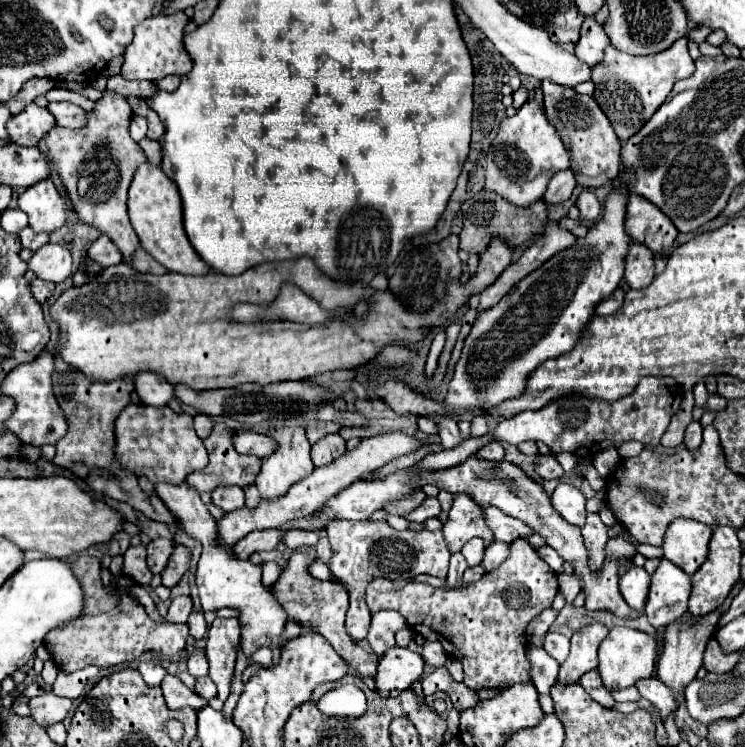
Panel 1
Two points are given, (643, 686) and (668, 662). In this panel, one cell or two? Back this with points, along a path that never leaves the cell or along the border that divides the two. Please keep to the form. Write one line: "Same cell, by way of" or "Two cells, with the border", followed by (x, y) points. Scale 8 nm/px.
Two cells, with the border (655, 675), (660, 679), (660, 682), (663, 682), (672, 691), (676, 703), (675, 709)

